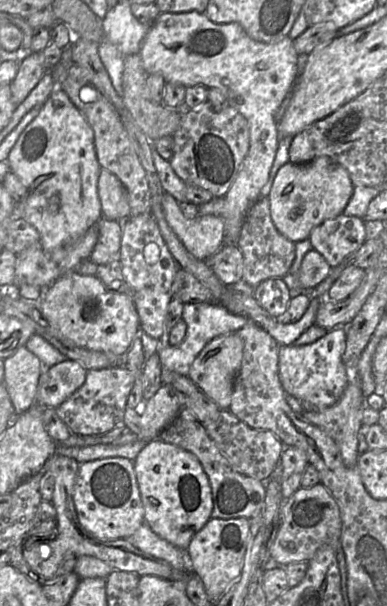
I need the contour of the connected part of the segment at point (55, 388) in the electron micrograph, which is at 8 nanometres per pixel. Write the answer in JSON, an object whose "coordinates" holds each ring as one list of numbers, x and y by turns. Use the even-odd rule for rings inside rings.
{"coordinates":[[70,359,45,368,39,376,36,403,57,408,82,386,87,371,80,363]]}

